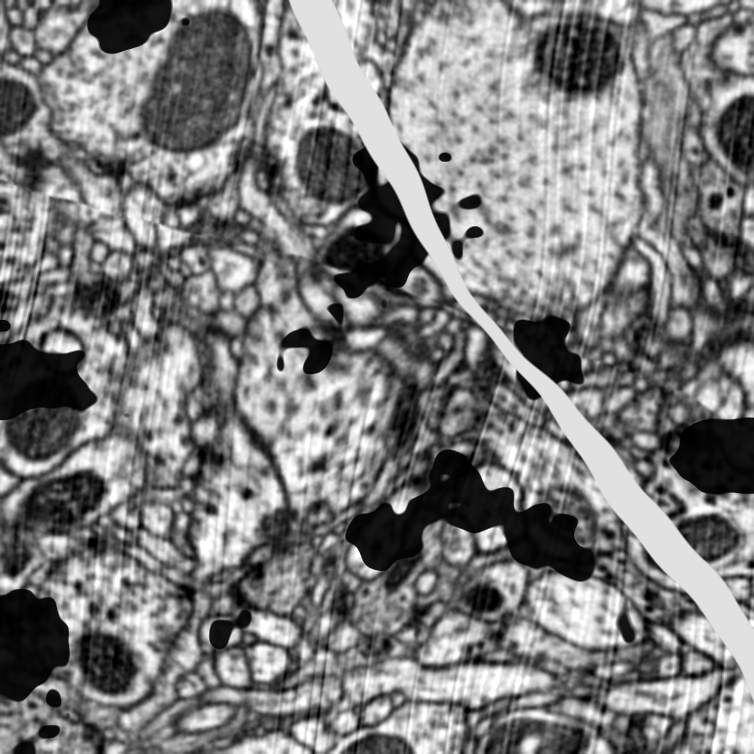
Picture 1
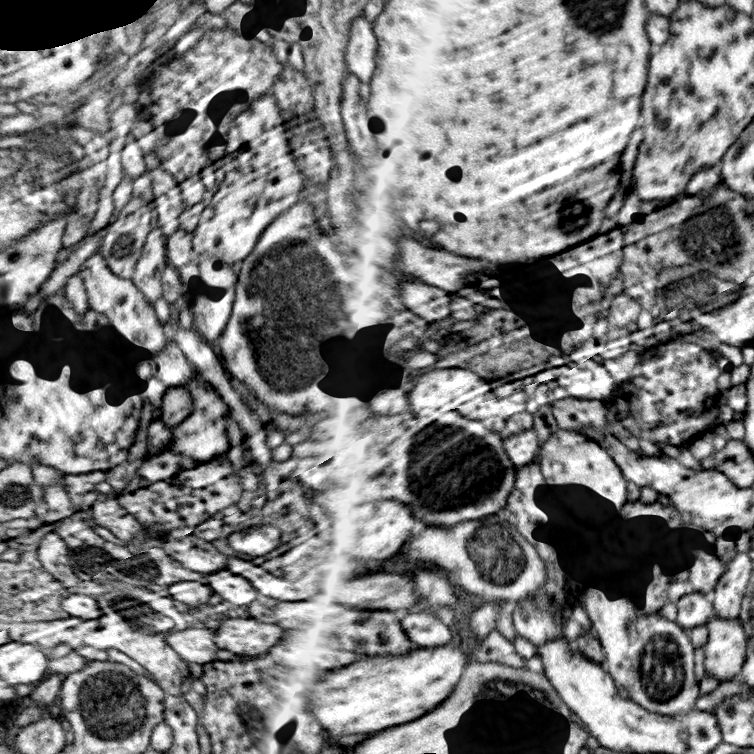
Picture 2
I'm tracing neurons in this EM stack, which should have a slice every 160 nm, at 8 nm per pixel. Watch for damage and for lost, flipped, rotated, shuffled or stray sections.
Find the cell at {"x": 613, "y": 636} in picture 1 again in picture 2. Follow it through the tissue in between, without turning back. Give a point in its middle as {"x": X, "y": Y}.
{"x": 583, "y": 474}

